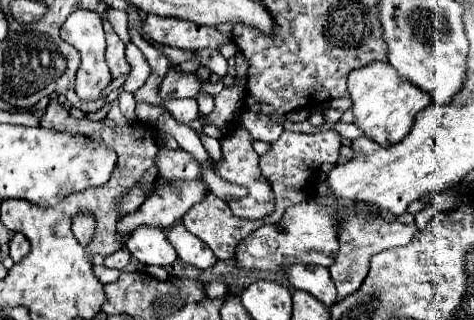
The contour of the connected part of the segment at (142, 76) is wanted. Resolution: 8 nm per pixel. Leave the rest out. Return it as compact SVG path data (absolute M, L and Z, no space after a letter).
M133 43L127 45L127 61L131 63L131 75L123 83L122 91L135 92L141 85L144 85L150 75L151 69L147 65L143 53L139 51L139 47L135 47Z

